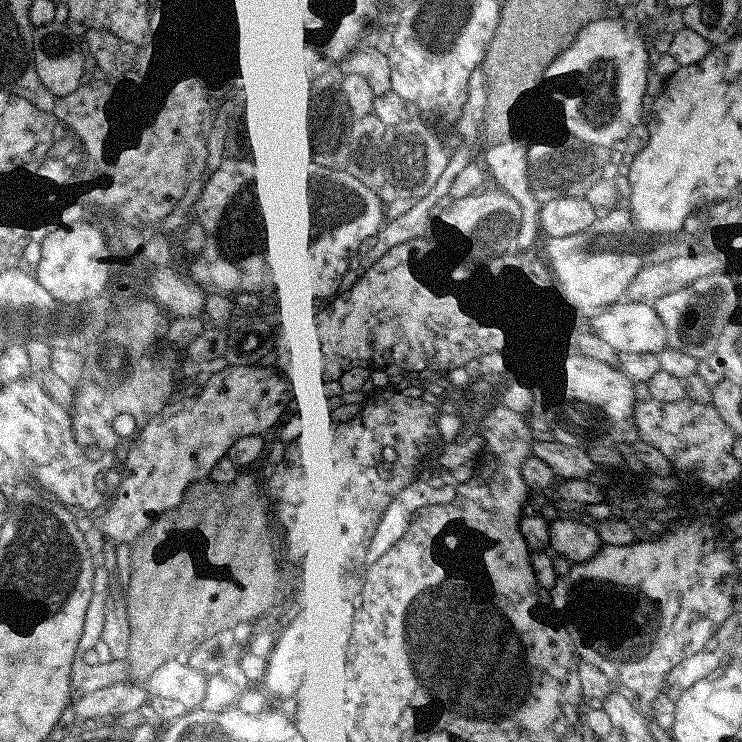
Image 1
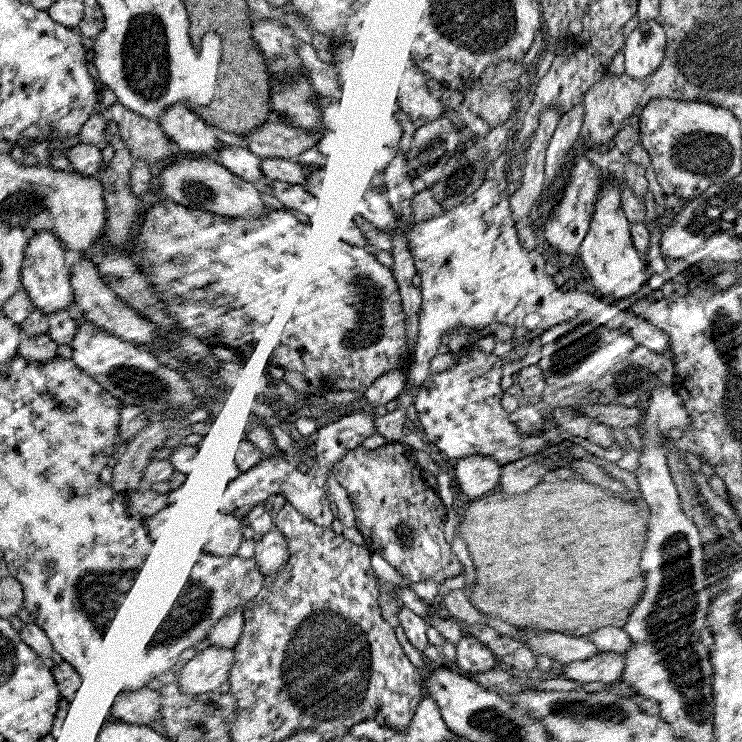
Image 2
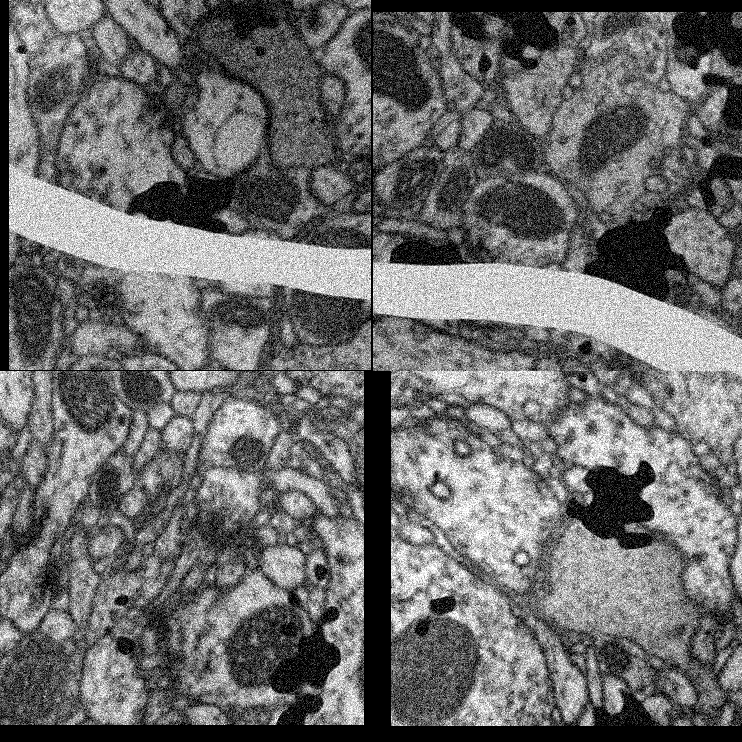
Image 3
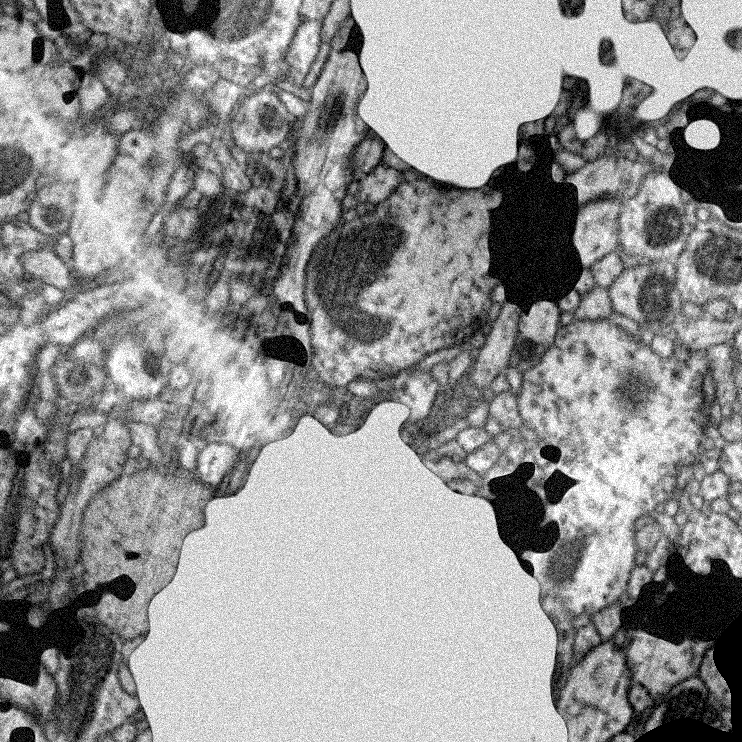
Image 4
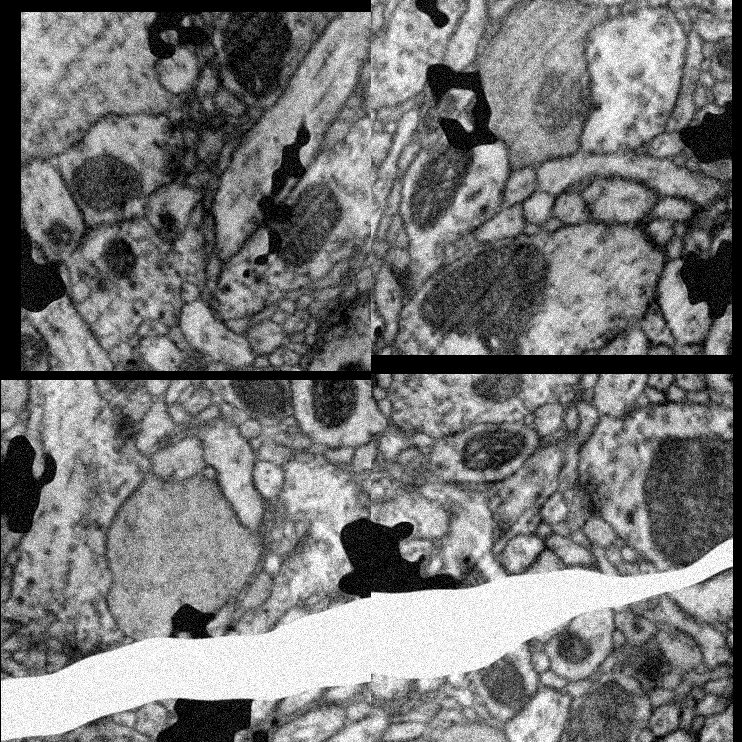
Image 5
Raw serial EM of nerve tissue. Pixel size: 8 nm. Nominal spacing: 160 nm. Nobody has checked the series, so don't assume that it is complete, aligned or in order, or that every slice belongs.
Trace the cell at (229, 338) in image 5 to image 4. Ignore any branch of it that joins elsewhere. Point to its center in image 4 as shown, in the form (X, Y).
(44, 264)

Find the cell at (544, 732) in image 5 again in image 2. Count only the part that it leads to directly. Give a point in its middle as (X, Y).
(206, 673)

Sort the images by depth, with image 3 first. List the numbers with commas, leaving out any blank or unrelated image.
3, 1, 2, 4, 5

